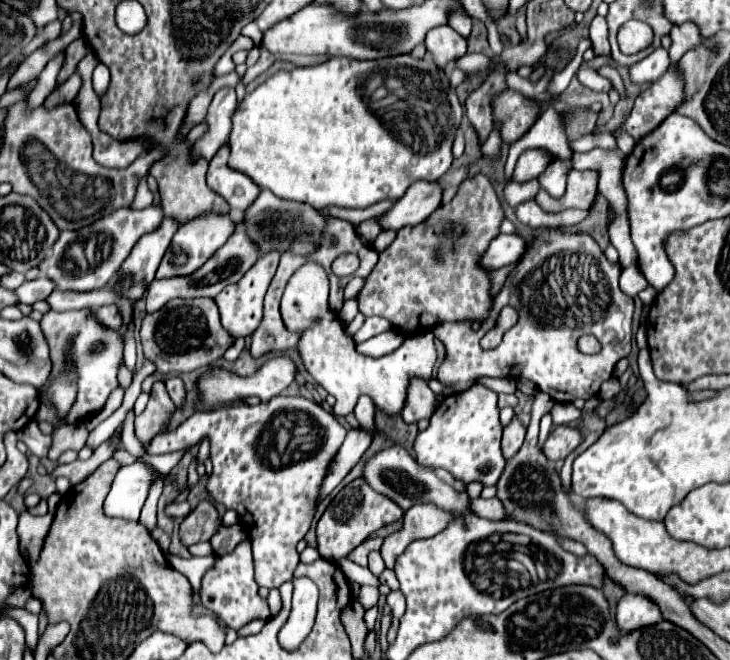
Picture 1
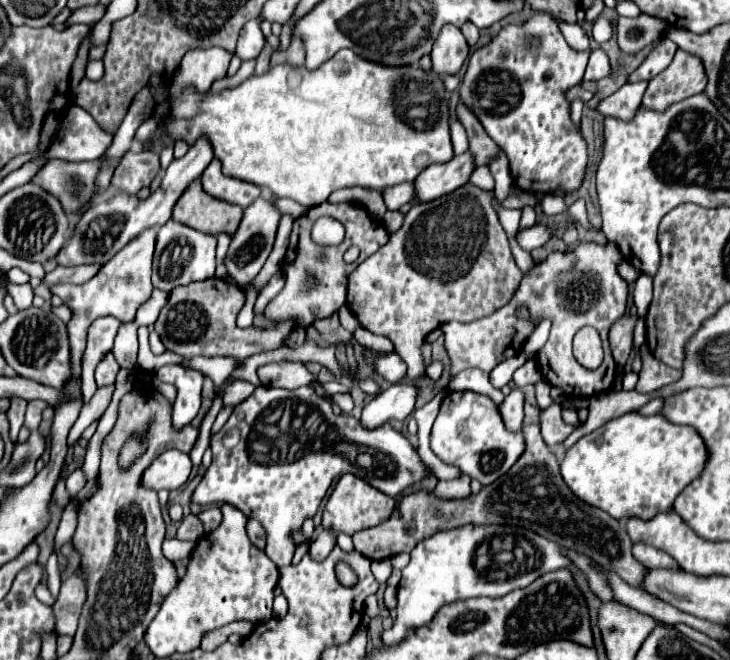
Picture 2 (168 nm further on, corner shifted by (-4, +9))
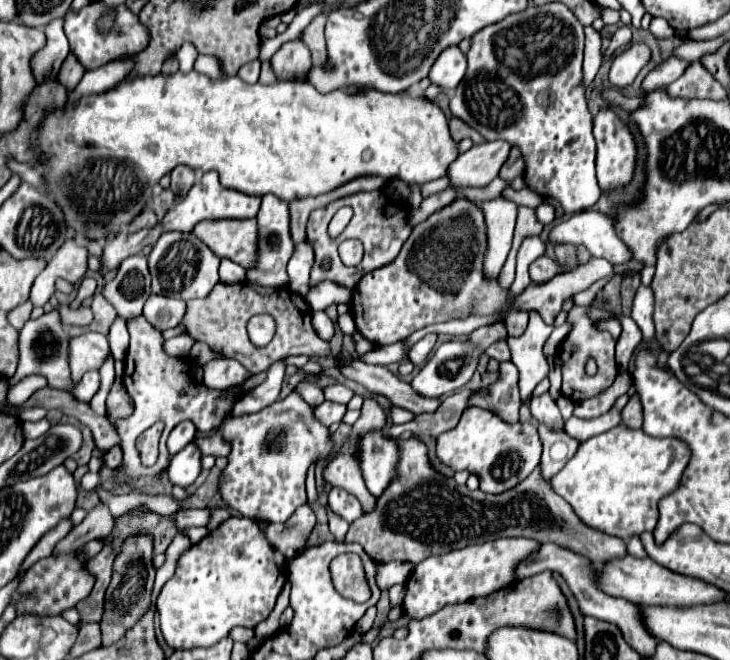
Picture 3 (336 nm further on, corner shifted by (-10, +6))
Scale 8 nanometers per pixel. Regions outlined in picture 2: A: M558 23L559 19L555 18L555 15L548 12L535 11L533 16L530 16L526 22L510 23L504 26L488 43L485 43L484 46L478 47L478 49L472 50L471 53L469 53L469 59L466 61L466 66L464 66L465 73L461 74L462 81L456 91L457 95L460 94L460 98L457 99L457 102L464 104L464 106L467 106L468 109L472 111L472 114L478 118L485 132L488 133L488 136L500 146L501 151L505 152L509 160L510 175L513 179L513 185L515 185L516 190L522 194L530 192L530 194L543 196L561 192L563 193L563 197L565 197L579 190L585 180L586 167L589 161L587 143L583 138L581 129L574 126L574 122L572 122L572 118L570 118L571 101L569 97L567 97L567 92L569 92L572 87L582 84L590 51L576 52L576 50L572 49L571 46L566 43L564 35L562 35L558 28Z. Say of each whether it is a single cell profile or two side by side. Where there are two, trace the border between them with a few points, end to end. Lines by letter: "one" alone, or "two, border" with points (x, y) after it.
A: one

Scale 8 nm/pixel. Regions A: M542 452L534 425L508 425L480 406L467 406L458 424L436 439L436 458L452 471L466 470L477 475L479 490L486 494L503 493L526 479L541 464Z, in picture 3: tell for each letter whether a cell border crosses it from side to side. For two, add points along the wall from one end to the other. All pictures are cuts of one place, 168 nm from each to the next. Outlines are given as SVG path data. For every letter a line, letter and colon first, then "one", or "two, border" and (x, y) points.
A: one

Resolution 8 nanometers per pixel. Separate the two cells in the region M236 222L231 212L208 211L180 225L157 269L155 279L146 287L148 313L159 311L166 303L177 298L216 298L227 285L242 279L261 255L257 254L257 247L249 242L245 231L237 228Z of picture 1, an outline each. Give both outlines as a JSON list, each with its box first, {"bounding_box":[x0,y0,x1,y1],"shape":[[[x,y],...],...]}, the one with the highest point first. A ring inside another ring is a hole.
[{"bounding_box":[155,211,238,278],"shape":[[[208,211],[181,224],[179,231],[172,239],[172,244],[168,246],[168,251],[157,269],[155,278],[189,275],[196,271],[196,268],[202,267],[209,256],[225,245],[228,238],[234,234],[234,230],[238,229],[236,222],[237,219],[231,212],[213,213],[213,211]]]},{"bounding_box":[145,230,261,313],"shape":[[[234,230],[234,234],[228,238],[226,244],[213,252],[206,263],[202,264],[202,267],[196,268],[196,271],[189,275],[153,279],[145,290],[146,311],[148,313],[159,311],[166,303],[177,298],[216,298],[216,295],[220,294],[220,291],[223,291],[227,285],[233,285],[233,283],[240,281],[246,271],[252,267],[253,263],[257,263],[260,257],[261,255],[257,254],[257,247],[249,242],[245,231]]]}]

